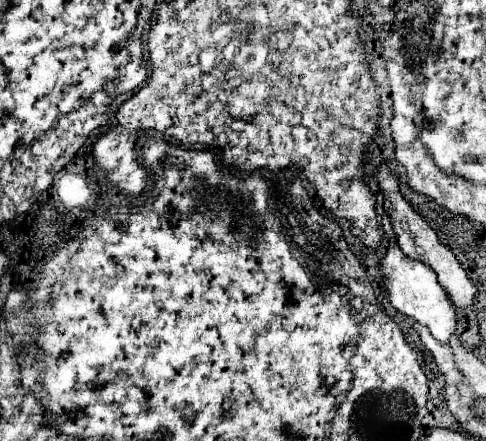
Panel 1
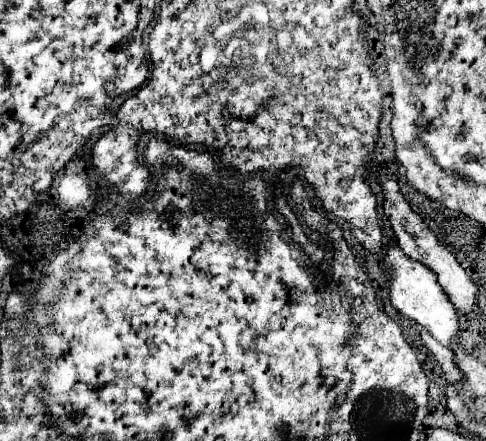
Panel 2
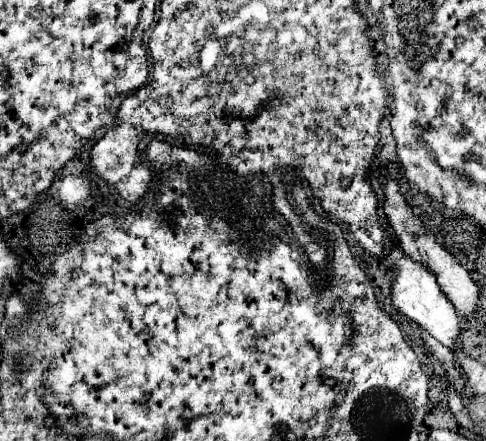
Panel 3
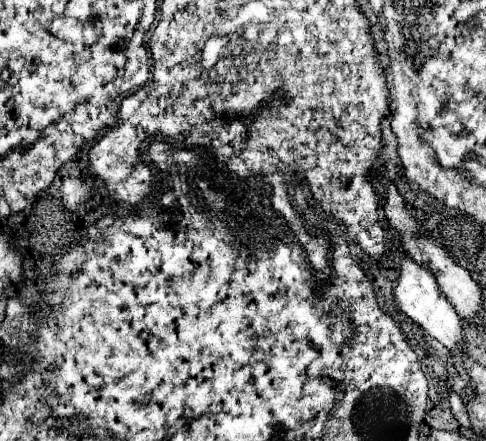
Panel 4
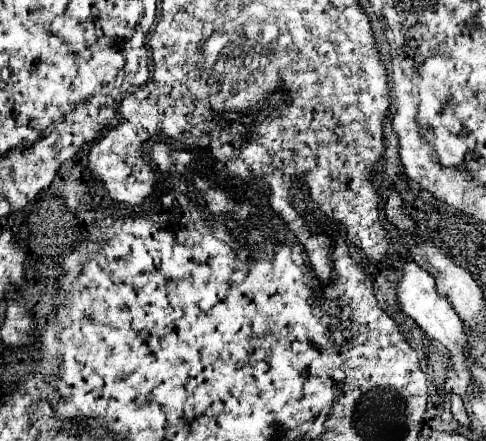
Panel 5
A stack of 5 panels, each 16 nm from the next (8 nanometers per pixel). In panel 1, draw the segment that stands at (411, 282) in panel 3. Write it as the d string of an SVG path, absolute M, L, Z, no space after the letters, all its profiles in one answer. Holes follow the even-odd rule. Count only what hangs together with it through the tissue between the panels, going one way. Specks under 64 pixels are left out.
M384 216L382 222L384 222L384 232L390 238L390 244L388 244L386 256L382 258L380 266L382 266L382 276L384 276L384 282L386 282L386 288L388 288L388 296L390 296L392 306L398 312L402 312L404 316L414 318L416 322L420 322L422 326L426 326L430 330L430 334L438 342L448 344L448 340L456 334L456 312L454 312L452 302L448 300L444 288L438 284L436 274L432 272L432 268L428 268L420 260L408 258L398 248L396 236L394 236L394 230L392 230L392 224L390 224L388 216Z

